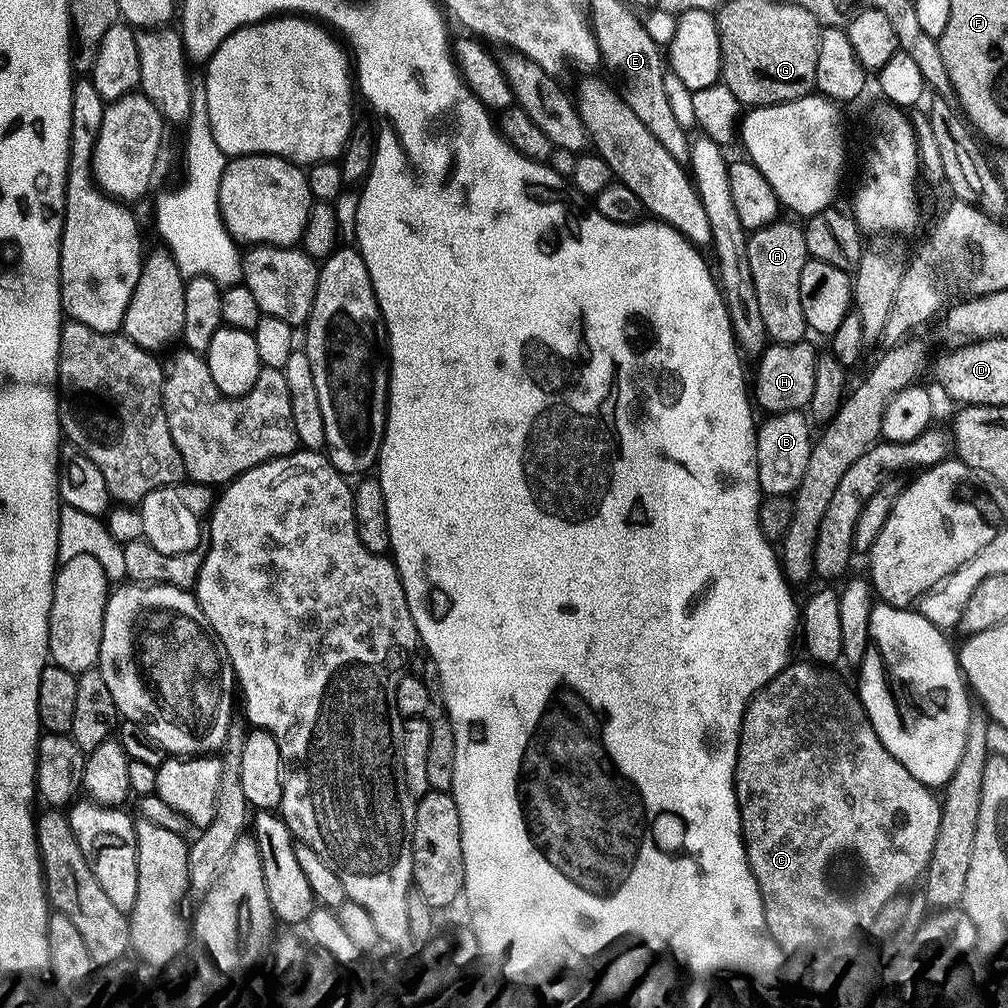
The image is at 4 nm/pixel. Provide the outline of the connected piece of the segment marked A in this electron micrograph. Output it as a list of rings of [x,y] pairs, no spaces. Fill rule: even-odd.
[[[777,222],[748,237],[750,274],[754,274],[754,290],[758,290],[758,307],[766,318],[769,341],[775,344],[802,343],[809,335],[805,311],[802,310],[802,272],[810,257],[806,250],[803,227],[798,223]]]

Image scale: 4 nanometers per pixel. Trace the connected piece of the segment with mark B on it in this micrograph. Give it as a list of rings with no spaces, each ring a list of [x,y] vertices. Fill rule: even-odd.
[[[803,411],[769,415],[766,420],[765,424],[763,421],[759,425],[756,433],[760,490],[765,497],[791,497],[802,486],[802,478],[806,478],[806,466],[810,466],[814,447],[813,425]]]

